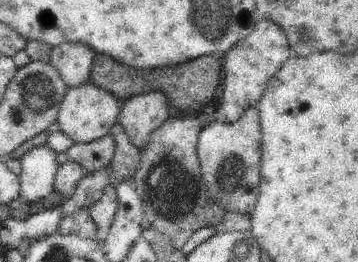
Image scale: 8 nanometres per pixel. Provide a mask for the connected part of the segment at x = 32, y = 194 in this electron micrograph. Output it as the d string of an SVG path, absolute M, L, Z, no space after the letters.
M48 143L31 149L21 159L20 193L28 203L36 203L53 193L59 169L58 153Z

